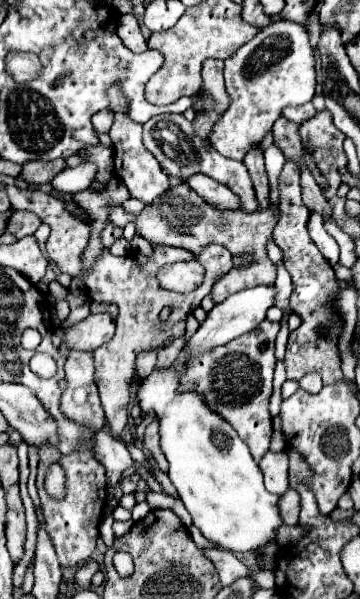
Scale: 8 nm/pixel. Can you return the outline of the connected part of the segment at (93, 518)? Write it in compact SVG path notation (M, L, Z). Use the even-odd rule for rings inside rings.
M51 446L41 448L39 452L39 472L37 472L37 490L43 506L43 514L47 520L47 532L55 544L59 564L63 568L75 568L81 562L89 560L95 550L95 540L99 538L99 522L107 504L107 488L103 466L87 452L87 448L77 448L69 456L61 456ZM51 464L59 464L65 470L65 498L55 500L47 494L45 474Z

